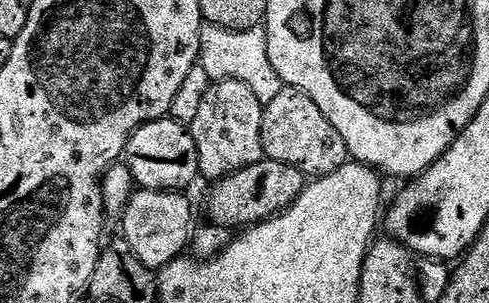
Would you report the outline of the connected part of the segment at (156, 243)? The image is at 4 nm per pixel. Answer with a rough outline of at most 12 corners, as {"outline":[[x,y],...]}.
{"outline":[[134,190],[123,242],[160,269],[186,254],[193,207],[179,191]]}

